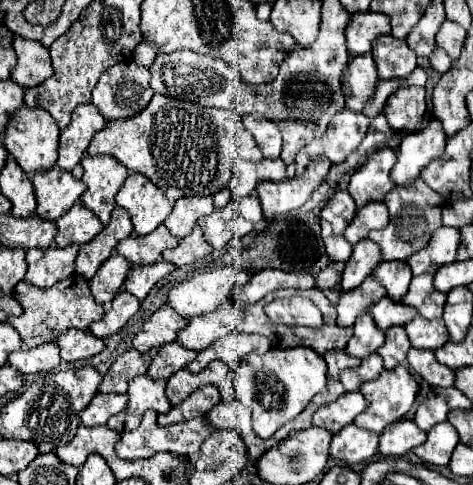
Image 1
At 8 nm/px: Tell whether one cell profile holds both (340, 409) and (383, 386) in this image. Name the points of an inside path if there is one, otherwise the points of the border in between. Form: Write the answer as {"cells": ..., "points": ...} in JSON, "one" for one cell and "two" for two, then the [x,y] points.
{"cells":"two","points":[[354,423],[355,418],[359,414],[365,412],[365,410],[367,410],[367,408],[369,407],[368,400],[361,394],[360,391]]}

